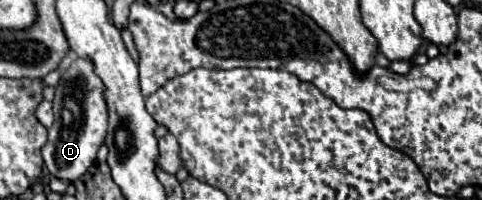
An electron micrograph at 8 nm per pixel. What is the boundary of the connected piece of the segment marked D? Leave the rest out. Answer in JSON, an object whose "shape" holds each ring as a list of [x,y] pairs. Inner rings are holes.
{"shape":[[[73,59],[73,63],[63,73],[55,99],[53,99],[55,123],[49,129],[49,141],[41,149],[43,161],[49,173],[57,179],[77,181],[97,157],[97,151],[107,133],[107,105],[103,101],[103,83],[95,77],[93,65],[87,59]],[[85,113],[87,113],[87,129],[85,129]]]}

